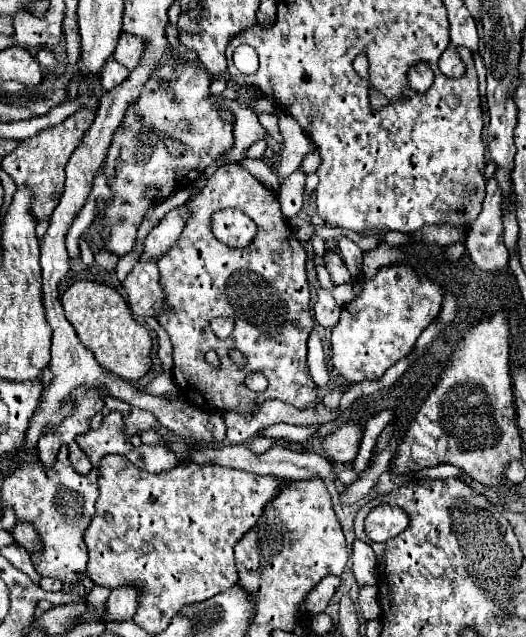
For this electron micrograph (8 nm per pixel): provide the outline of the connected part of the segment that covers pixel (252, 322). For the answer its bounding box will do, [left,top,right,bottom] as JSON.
[157,163,317,412]

